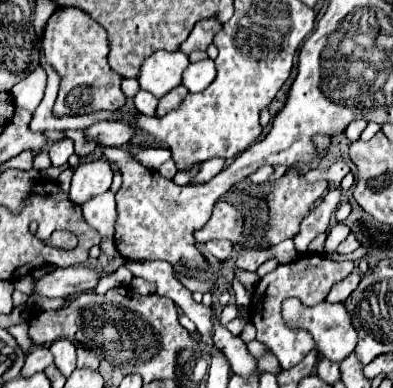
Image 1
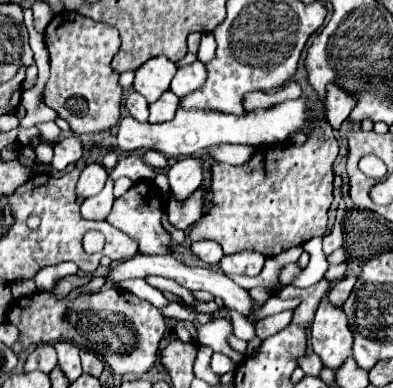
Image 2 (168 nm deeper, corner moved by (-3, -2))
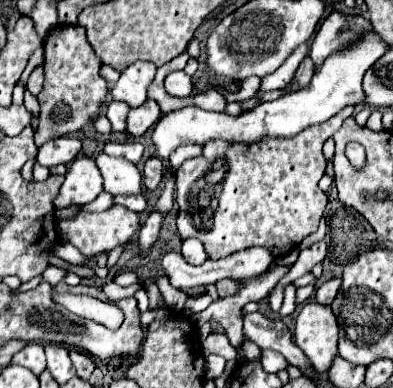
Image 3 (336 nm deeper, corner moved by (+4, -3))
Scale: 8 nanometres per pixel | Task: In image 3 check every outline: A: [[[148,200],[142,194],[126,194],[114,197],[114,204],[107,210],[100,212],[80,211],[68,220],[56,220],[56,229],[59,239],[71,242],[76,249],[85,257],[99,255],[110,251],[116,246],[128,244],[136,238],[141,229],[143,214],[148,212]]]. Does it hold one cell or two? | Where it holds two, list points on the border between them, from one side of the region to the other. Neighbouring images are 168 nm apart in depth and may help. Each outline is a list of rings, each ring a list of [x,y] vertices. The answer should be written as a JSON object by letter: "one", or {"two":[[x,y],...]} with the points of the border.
{"A":{"two":[[114,204],[125,205],[142,215]]}}

